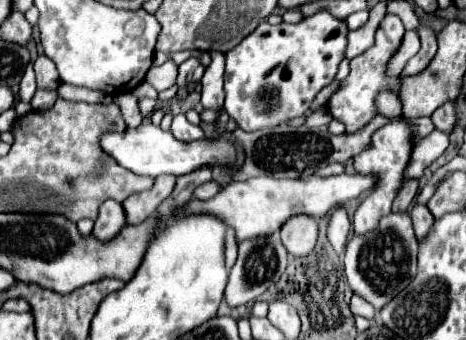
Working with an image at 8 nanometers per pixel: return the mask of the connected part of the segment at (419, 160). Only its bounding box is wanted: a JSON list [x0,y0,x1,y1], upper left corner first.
[405,131,449,179]

